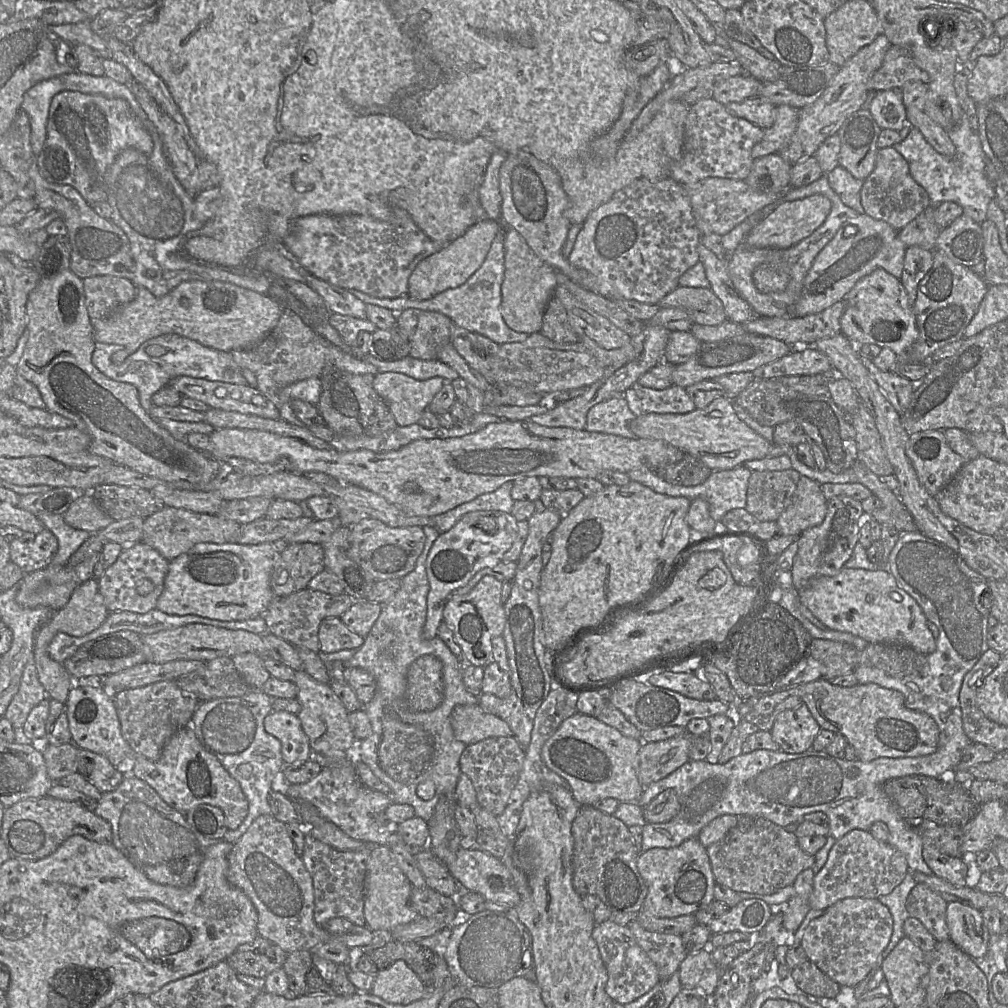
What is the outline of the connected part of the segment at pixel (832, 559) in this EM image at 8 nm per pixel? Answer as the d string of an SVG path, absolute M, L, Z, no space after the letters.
M844 495L828 500L824 521L805 530L798 537L798 551L791 568L793 586L797 591L810 579L834 576L845 566L859 542L860 525L863 520L864 510L861 501Z

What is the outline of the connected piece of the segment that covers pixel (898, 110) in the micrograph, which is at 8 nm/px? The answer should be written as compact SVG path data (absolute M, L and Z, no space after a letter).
M900 90L876 92L869 105L869 111L881 129L899 132L906 124L909 124Z

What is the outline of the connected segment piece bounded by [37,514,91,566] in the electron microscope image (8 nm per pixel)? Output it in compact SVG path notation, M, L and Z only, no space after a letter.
M43 514L37 516L46 529L50 530L58 540L58 550L51 566L65 566L70 557L90 537L91 533L69 526L60 514Z

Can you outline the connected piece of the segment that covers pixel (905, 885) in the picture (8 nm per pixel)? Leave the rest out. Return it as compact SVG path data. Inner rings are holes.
M908 870L903 881L894 888L894 890L884 896L878 897L878 900L888 907L892 919L893 919L893 932L891 935L891 939L886 949L882 952L882 954L878 957L876 967L860 982L862 984L868 984L873 973L881 968L883 960L891 953L891 951L895 948L895 946L899 943L899 941L905 937L903 931L903 924L905 920L910 917L907 909L906 909L906 900L910 891L917 883L912 877L910 870Z

